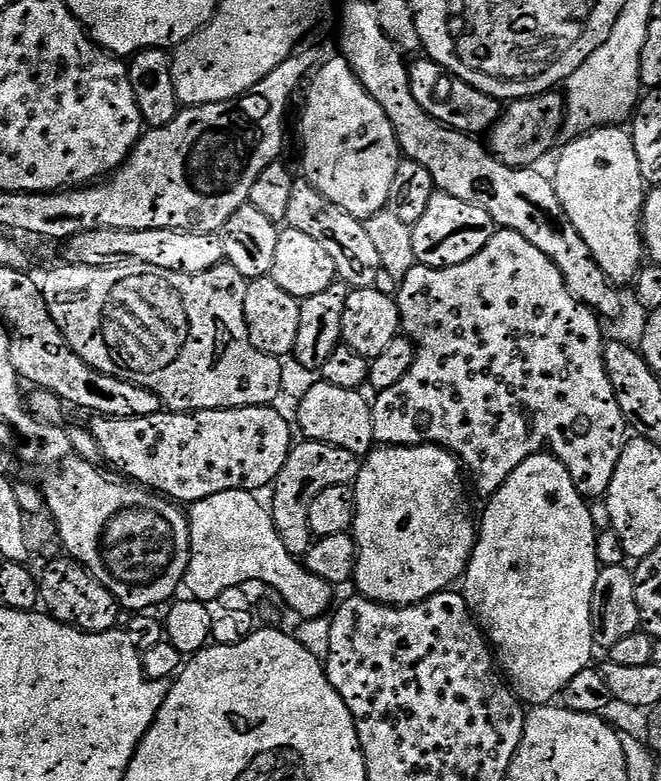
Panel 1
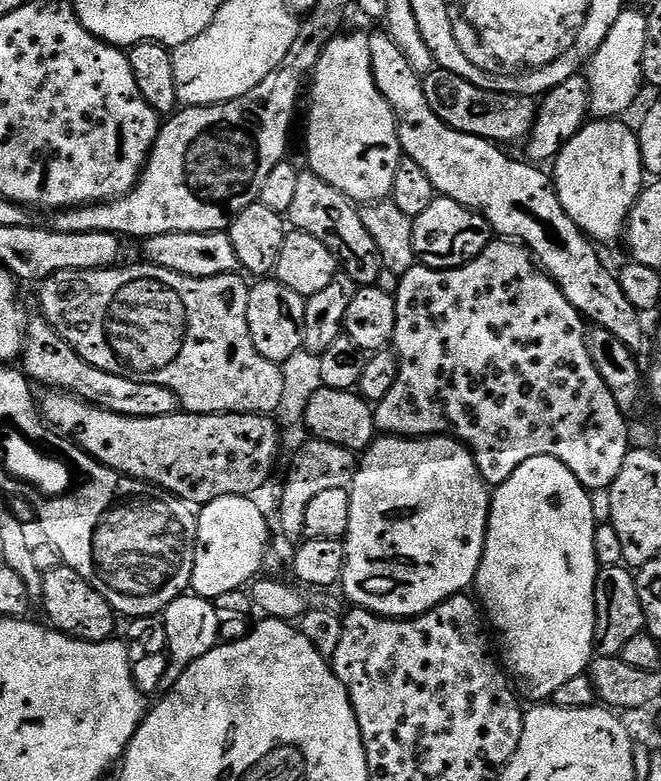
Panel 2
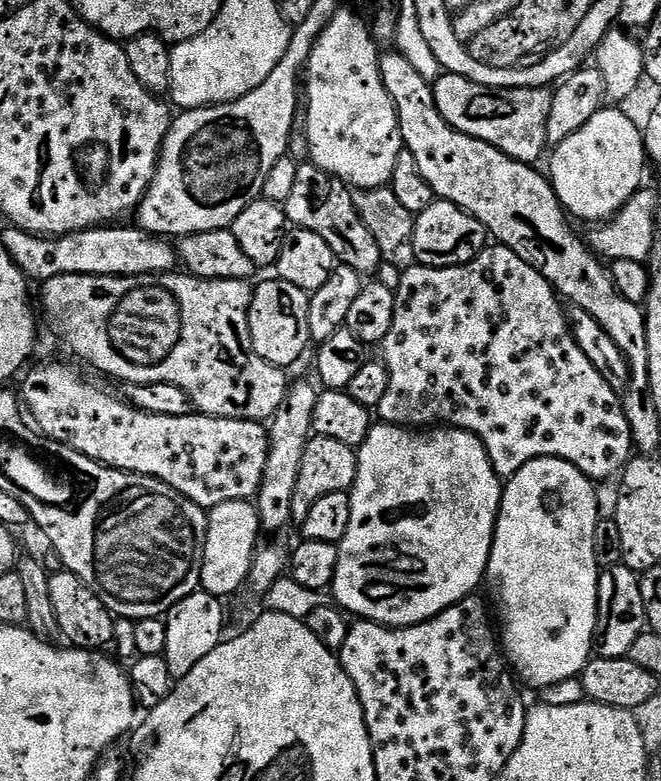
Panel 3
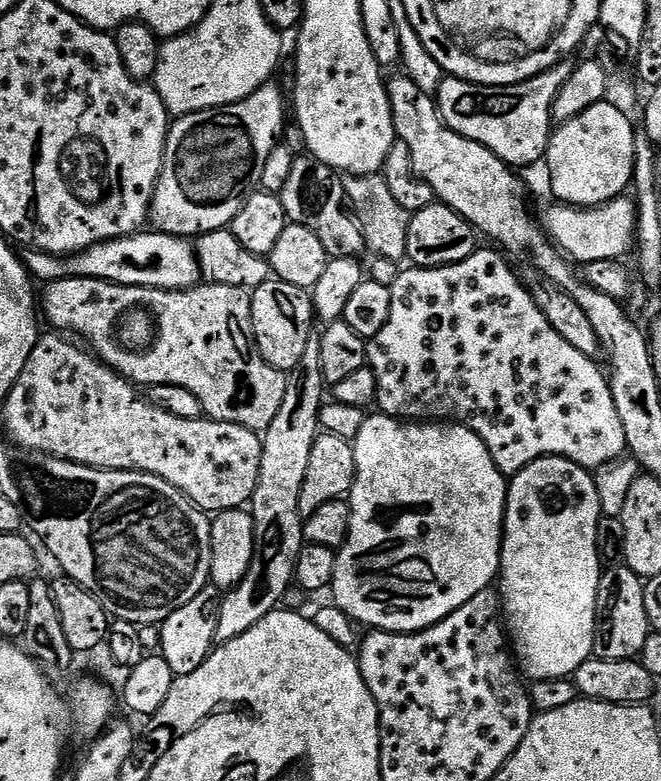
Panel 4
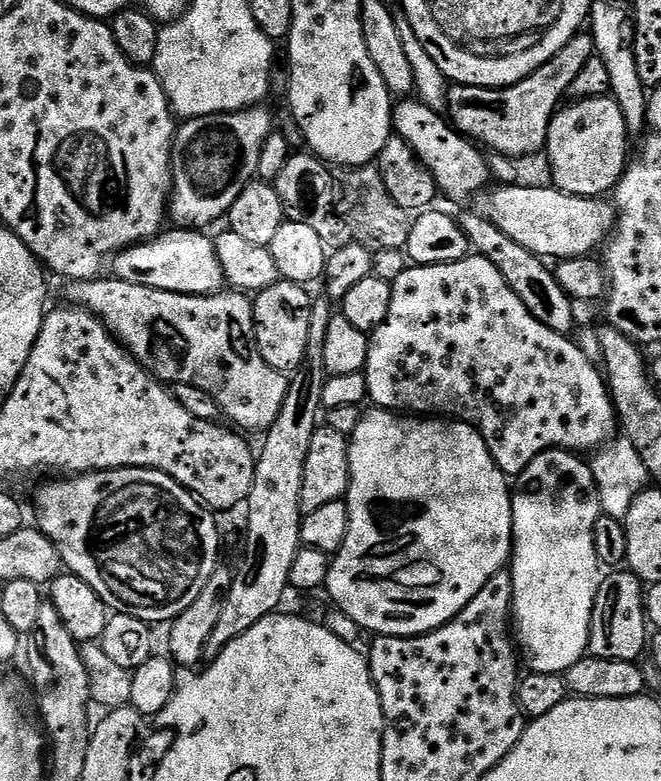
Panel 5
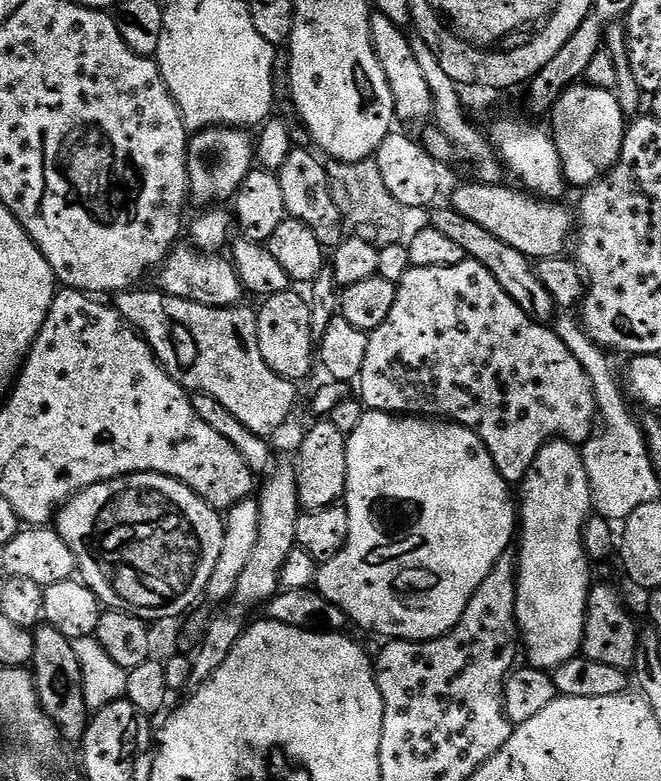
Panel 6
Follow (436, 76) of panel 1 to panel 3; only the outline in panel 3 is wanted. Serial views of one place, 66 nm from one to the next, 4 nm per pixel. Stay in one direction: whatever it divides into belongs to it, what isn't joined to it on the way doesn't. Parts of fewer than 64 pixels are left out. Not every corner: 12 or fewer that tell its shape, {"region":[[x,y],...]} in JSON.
{"region":[[453,72],[430,85],[454,130],[535,165],[551,87],[487,88]]}

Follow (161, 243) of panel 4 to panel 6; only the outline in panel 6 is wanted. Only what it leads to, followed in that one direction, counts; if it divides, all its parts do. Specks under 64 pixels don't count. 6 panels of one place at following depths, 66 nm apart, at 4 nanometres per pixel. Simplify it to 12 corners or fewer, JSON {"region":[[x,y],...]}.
{"region":[[177,243],[164,295],[235,308],[246,296],[231,259]]}

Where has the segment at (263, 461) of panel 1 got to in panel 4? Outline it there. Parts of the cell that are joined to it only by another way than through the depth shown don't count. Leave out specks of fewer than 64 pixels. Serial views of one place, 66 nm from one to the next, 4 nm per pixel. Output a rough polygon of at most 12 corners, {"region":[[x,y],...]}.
{"region":[[41,335],[3,401],[21,449],[149,472],[209,514],[252,499],[262,436],[178,418]]}

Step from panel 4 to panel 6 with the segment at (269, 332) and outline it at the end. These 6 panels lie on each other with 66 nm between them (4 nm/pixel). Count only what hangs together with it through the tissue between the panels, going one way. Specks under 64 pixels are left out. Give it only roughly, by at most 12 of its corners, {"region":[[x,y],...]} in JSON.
{"region":[[274,294],[256,312],[258,350],[274,374],[314,368],[308,300]]}

